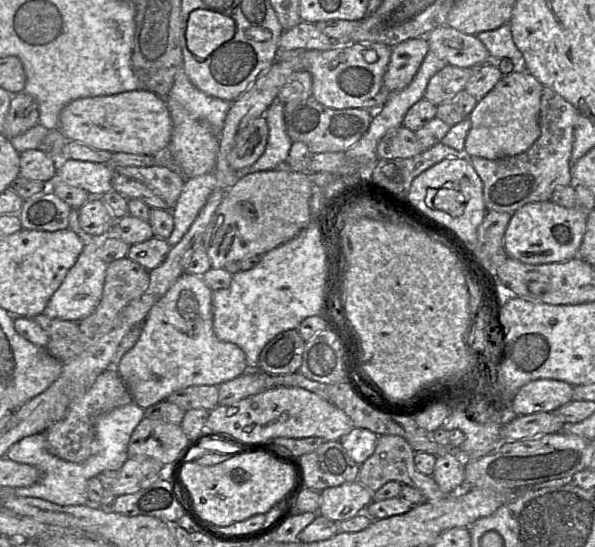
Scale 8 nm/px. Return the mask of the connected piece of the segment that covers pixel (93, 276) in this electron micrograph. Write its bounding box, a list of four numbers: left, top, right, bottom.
[44,208,108,321]

